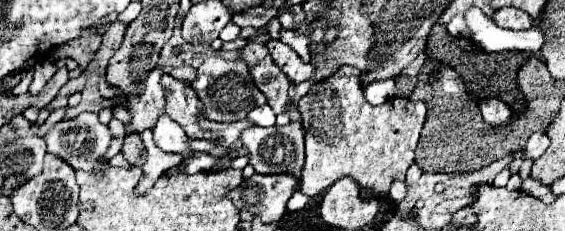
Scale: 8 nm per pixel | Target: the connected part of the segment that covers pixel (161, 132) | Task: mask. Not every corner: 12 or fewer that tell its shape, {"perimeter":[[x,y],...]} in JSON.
{"perimeter":[[162,115],[154,141],[162,151],[190,159],[194,151],[178,123]]}

